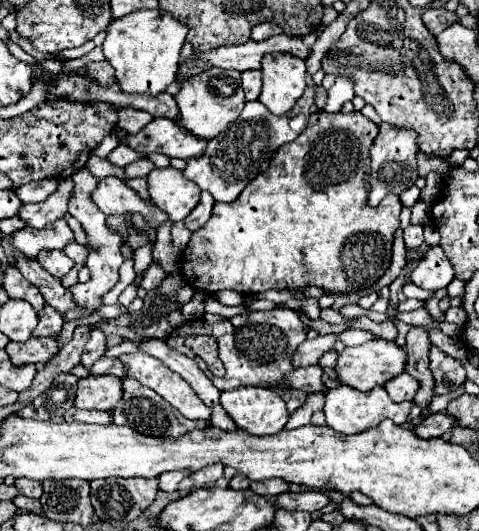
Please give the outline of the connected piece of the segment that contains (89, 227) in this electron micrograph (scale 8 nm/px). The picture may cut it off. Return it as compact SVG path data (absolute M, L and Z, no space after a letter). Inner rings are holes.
M84 167L78 172L75 172L71 176L74 182L74 188L72 196L70 196L70 204L68 204L68 212L80 222L84 234L86 234L86 240L88 240L88 258L86 258L86 266L92 274L90 282L86 284L76 284L70 288L76 304L80 306L76 312L68 312L68 320L72 318L78 318L78 316L86 316L90 314L92 310L100 308L102 306L102 296L118 282L118 268L122 266L124 262L124 256L122 256L122 246L124 246L124 240L120 236L120 232L112 230L108 224L106 224L106 214L100 212L96 206L92 206L92 200L90 200L90 192L92 188L96 188L96 178L90 174L88 168Z

